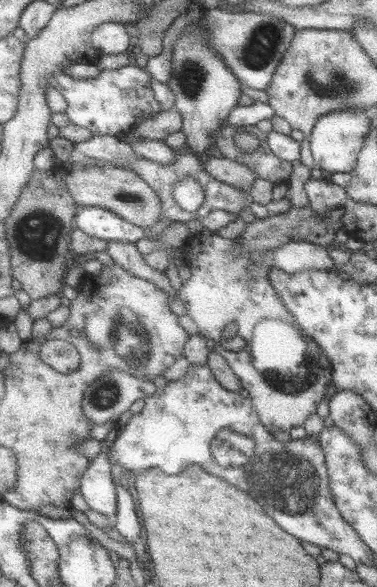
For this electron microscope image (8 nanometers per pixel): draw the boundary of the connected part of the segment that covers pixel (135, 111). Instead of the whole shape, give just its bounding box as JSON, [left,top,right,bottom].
[51,62,164,136]

